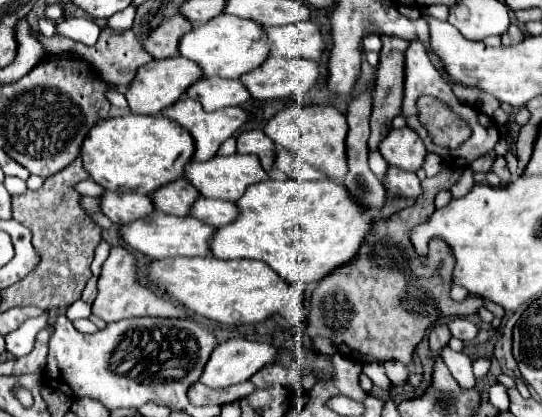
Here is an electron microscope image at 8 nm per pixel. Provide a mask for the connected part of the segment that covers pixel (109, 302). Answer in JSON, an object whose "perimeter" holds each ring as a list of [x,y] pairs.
{"perimeter":[[[111,247],[111,253],[101,267],[99,293],[97,293],[97,299],[93,303],[93,313],[97,317],[103,317],[107,323],[121,321],[121,319],[127,319],[127,317],[169,317],[169,319],[177,319],[177,317],[187,319],[189,317],[185,313],[185,309],[173,305],[171,301],[157,297],[151,289],[143,287],[141,283],[137,285],[135,279],[137,279],[137,259],[135,259],[135,255],[129,253],[123,247]]]}

